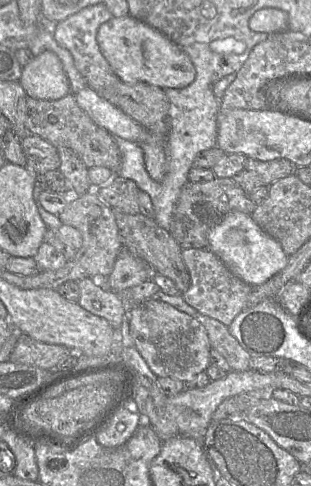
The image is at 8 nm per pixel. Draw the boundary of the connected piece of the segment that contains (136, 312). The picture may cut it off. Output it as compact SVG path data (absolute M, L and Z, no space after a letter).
M156 300L135 303L129 310L129 329L134 346L157 377L186 383L210 366L211 345L205 328L196 318L170 304Z

